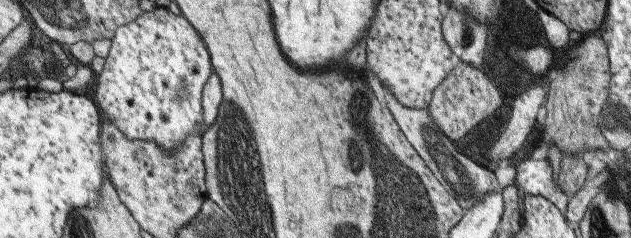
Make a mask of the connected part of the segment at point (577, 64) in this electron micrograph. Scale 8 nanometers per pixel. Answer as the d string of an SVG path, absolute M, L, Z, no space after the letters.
M597 31L585 33L579 46L567 53L561 68L550 70L547 74L549 89L547 93L547 117L543 138L538 146L546 147L552 142L564 155L587 152L589 150L611 150L607 139L599 128L601 108L605 106L610 94L611 75L609 74L608 46Z

